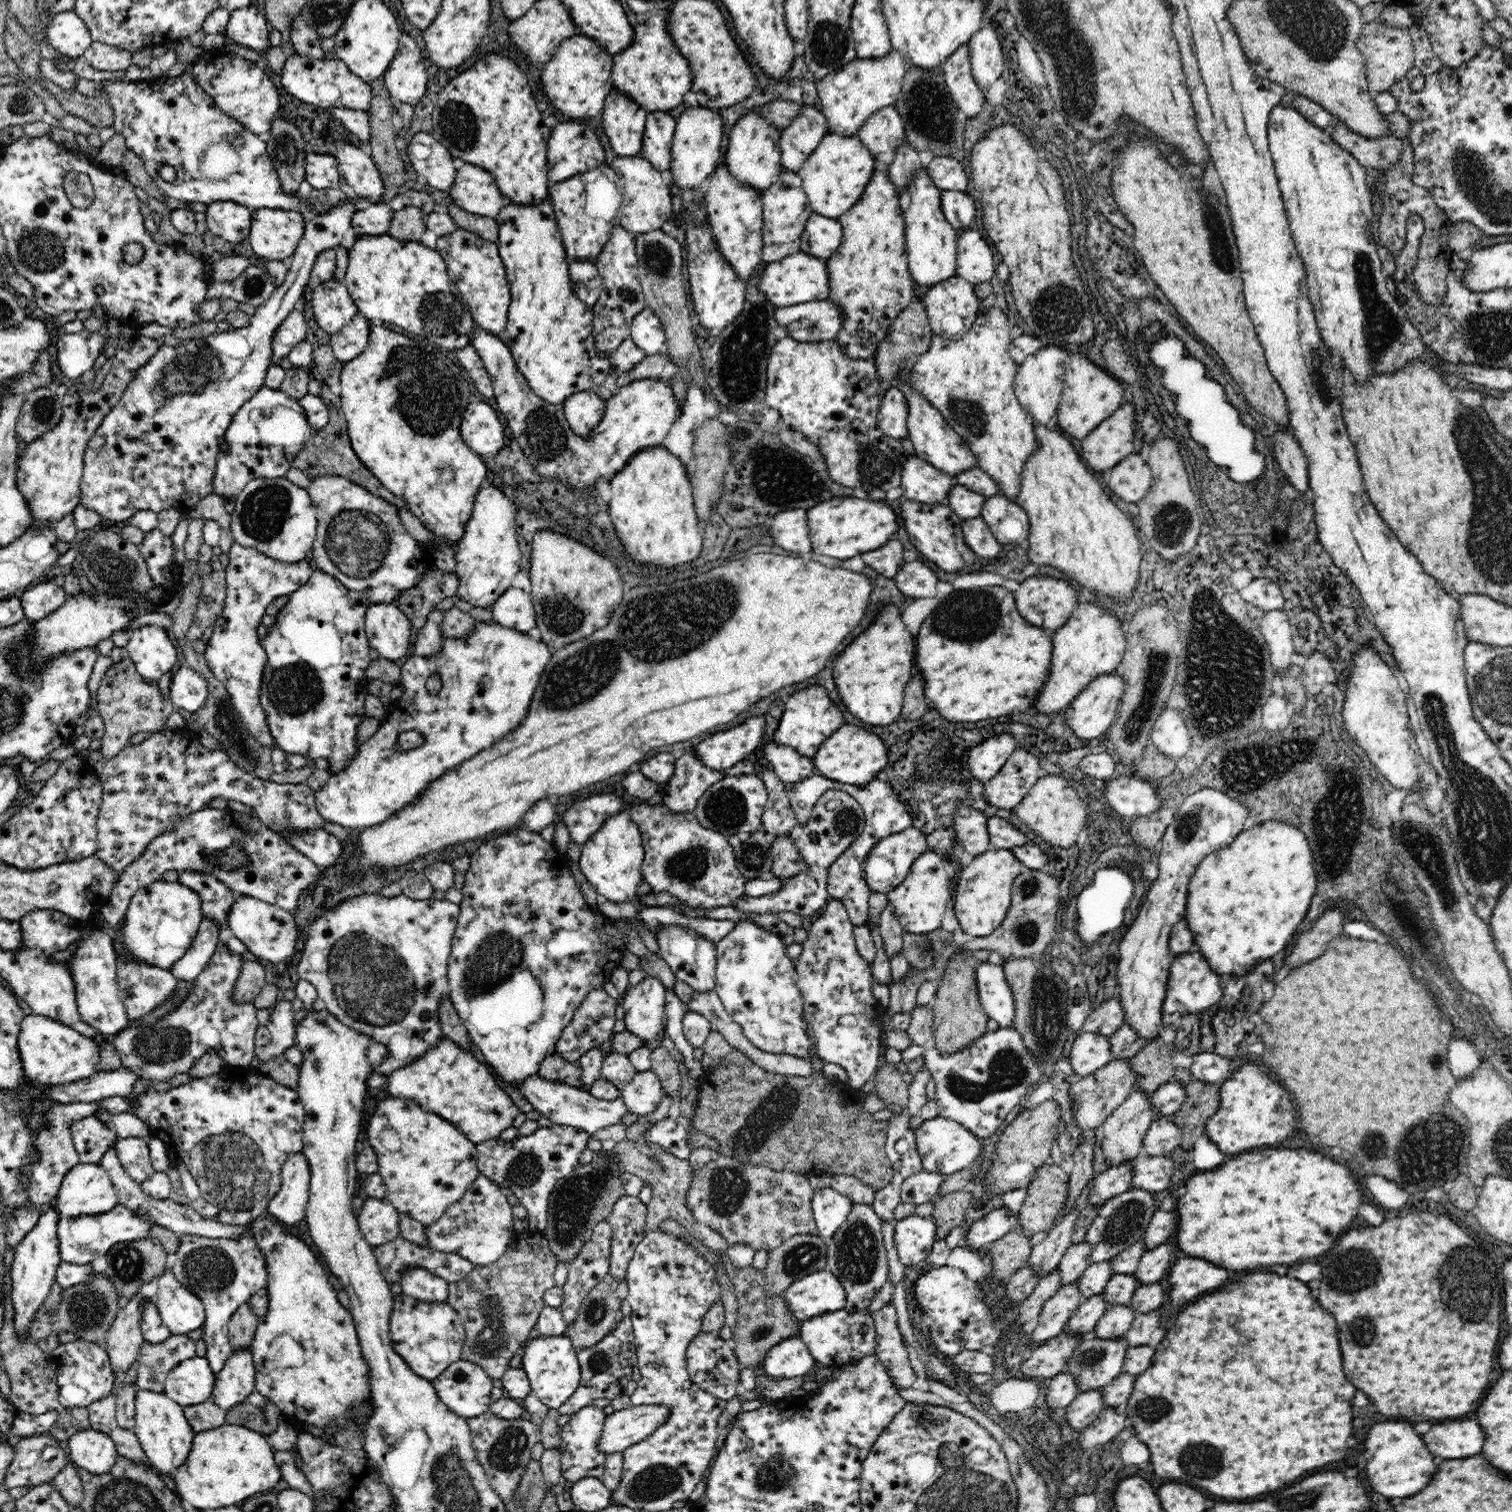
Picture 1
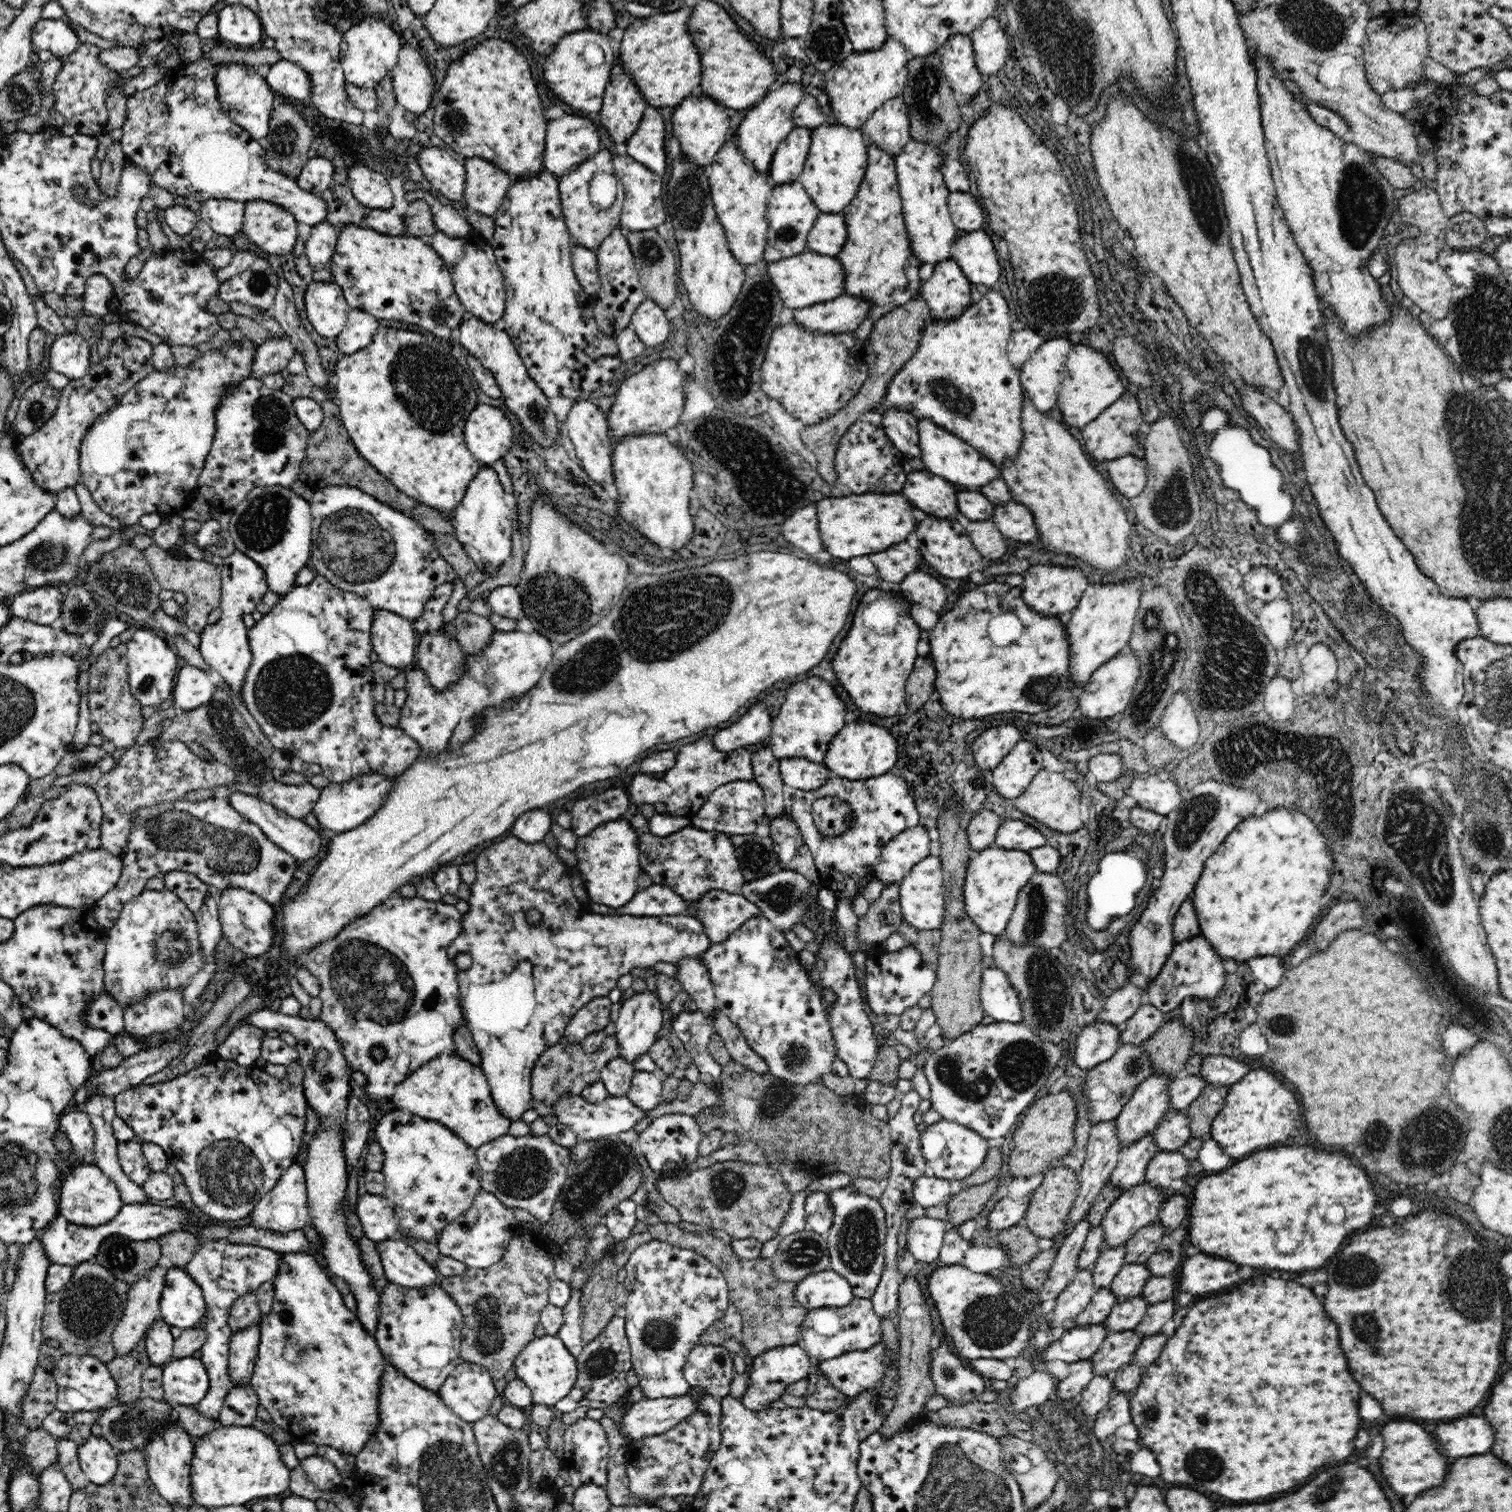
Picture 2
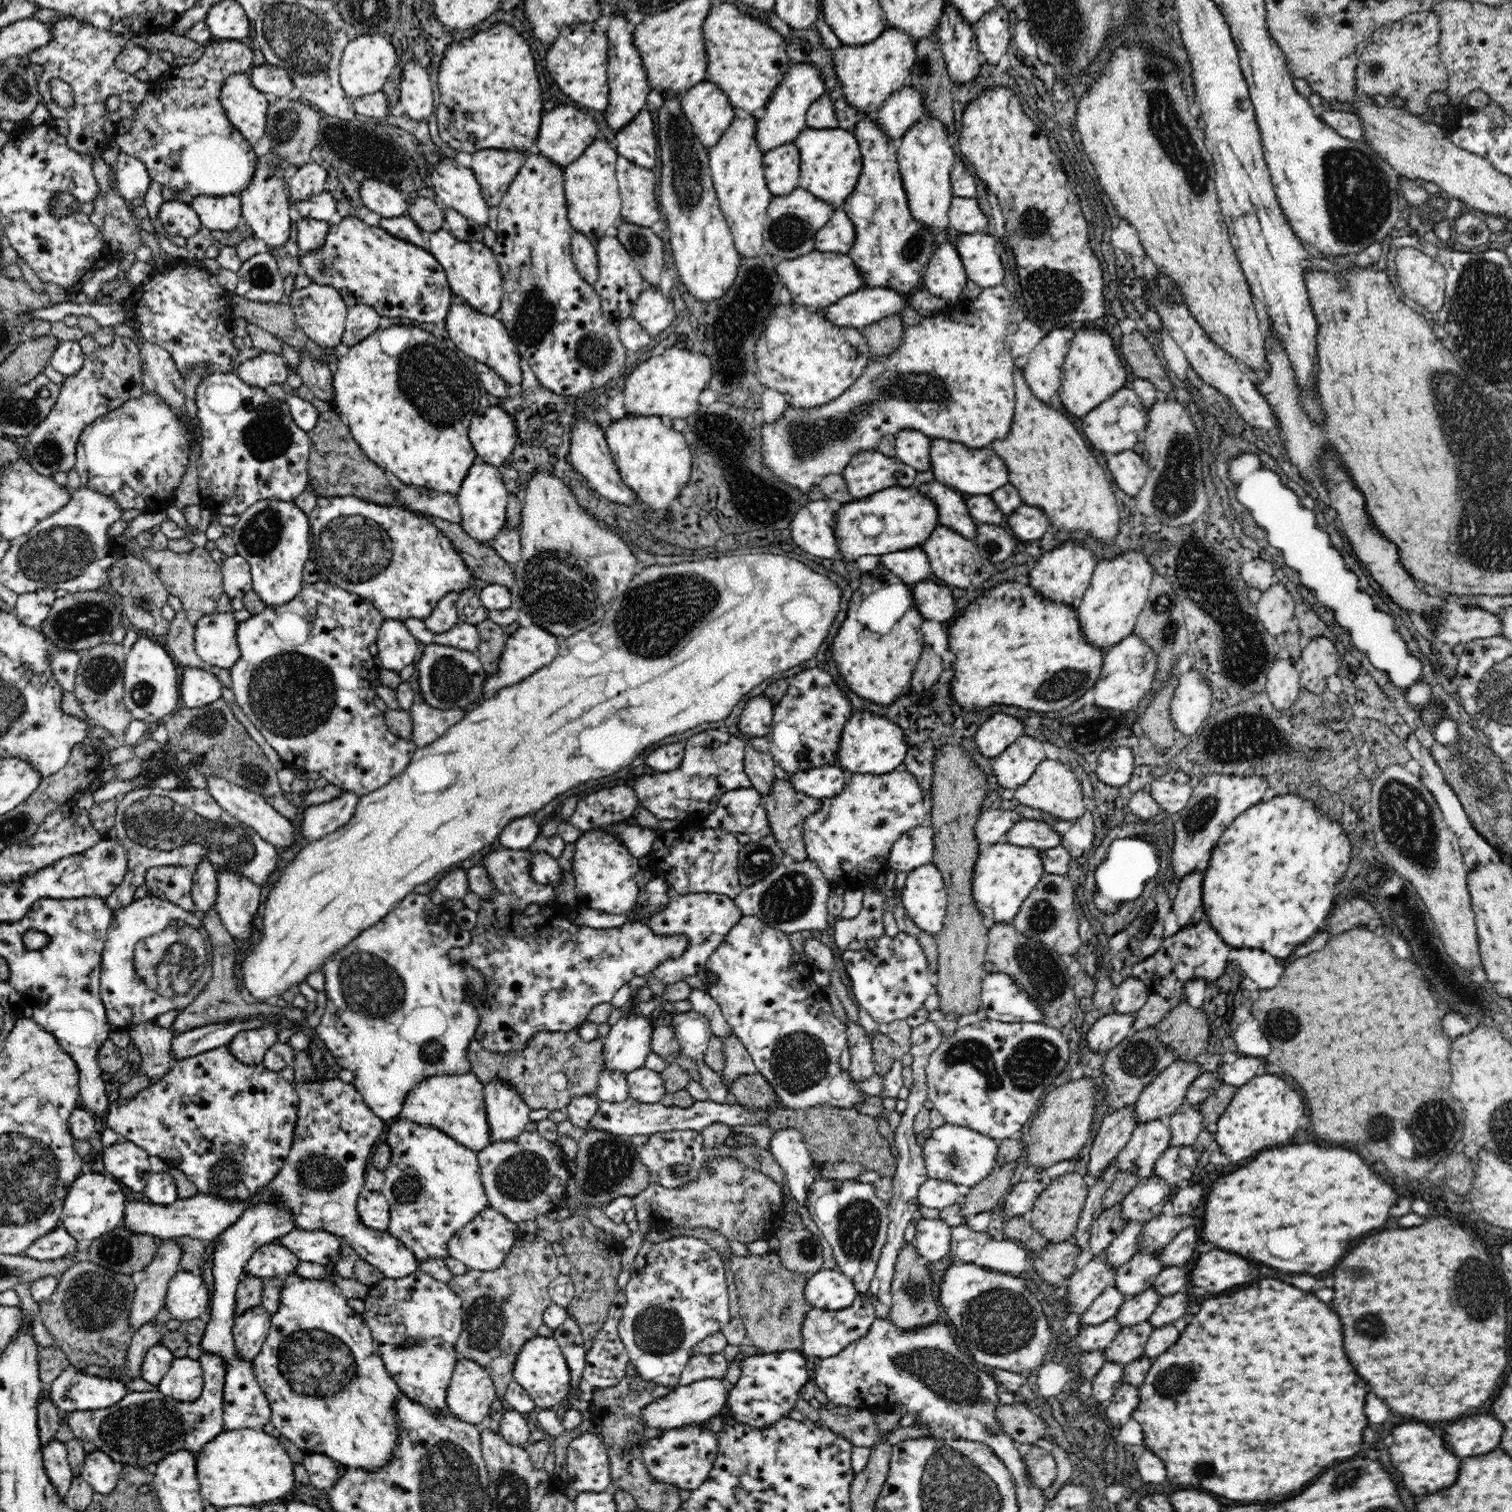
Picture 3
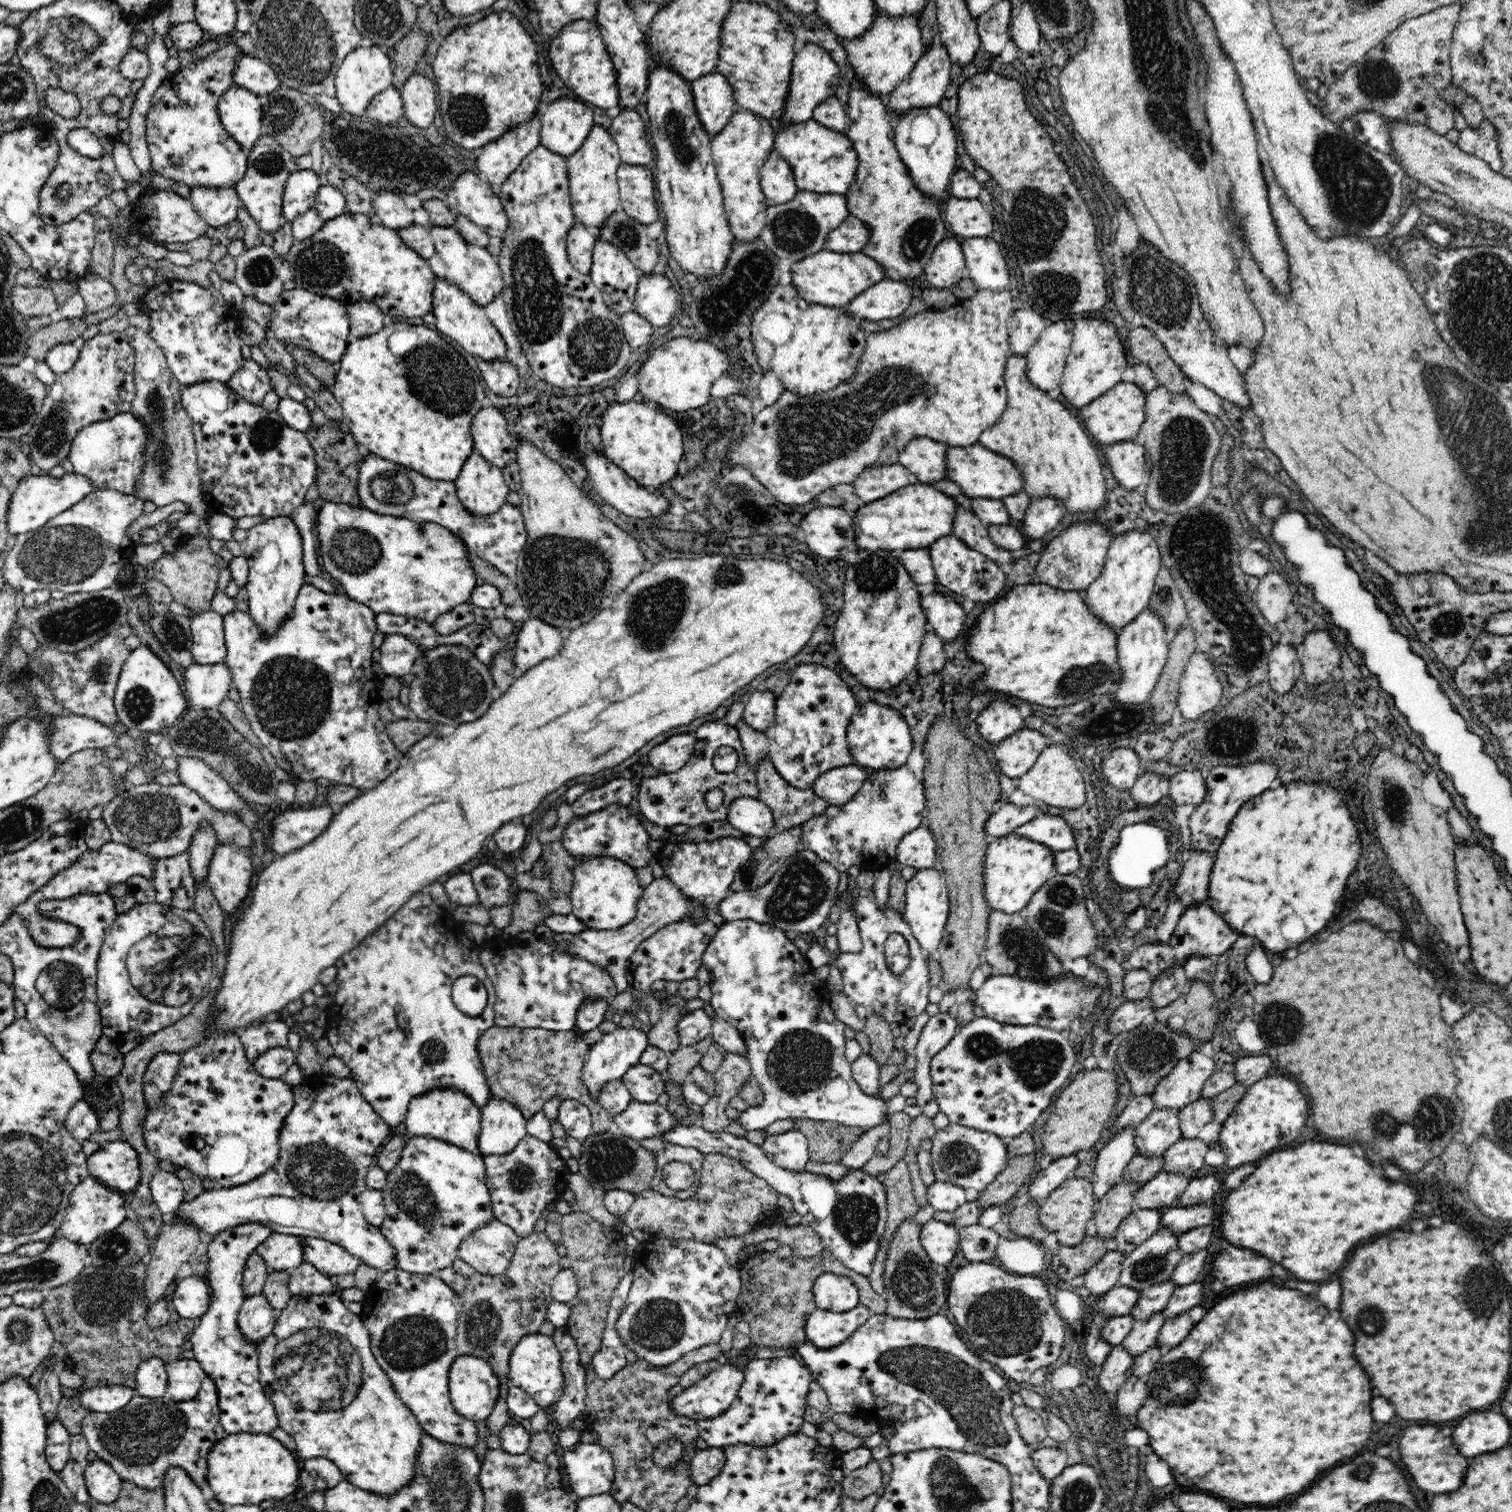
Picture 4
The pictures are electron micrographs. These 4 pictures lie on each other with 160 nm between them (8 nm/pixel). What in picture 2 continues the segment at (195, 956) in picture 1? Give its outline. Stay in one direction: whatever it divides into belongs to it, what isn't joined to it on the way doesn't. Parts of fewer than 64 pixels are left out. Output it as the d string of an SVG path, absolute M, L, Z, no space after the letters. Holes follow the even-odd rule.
M211 887L208 890L208 896L202 902L202 906L194 912L205 960L210 959L211 955L214 954L214 948L216 948L220 936L223 935L219 919L219 892L215 887Z

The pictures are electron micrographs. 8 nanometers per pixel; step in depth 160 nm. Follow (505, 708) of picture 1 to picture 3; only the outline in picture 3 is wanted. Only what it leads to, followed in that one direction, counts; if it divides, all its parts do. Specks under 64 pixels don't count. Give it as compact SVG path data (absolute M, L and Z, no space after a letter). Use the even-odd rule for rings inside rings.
M535 623L529 627L519 627L514 633L507 637L504 653L500 658L500 670L496 676L488 675L488 682L484 686L484 693L496 694L502 688L511 686L526 679L529 675L534 675L540 668L551 664L558 653L558 640L556 635L544 630ZM412 682L412 689L416 692L412 709L409 711L414 722L413 742L418 747L432 744L444 735L448 728L457 724L466 716L464 710L435 710L424 703L419 693L419 683ZM344 791L344 794L336 800L307 806L302 812L298 828L300 836L311 843L331 832L336 832L340 826L348 824L359 798L352 792Z

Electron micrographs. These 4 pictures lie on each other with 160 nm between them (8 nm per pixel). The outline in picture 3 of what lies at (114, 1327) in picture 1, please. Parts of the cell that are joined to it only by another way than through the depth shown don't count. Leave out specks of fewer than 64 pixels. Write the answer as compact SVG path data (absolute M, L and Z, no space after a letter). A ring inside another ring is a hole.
M176 1238L162 1239L152 1262L144 1268L145 1278L137 1284L134 1293L129 1314L132 1331L156 1318L156 1314L165 1306L169 1283L178 1273L181 1256L181 1246Z

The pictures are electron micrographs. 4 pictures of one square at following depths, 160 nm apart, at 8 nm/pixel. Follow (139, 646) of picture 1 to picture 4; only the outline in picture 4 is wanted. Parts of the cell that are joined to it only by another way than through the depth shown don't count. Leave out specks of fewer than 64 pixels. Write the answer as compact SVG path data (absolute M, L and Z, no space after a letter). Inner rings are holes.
M146 644L132 650L122 666L115 689L114 707L118 727L128 733L163 733L188 711L189 704L174 674L152 653Z

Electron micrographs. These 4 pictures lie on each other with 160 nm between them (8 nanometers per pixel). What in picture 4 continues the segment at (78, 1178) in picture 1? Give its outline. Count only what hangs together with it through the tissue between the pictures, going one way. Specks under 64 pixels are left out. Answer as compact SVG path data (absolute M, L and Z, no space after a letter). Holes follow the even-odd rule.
M92 1177L77 1184L72 1192L60 1225L61 1236L70 1242L86 1245L118 1228L127 1219L126 1204L120 1193L108 1189Z

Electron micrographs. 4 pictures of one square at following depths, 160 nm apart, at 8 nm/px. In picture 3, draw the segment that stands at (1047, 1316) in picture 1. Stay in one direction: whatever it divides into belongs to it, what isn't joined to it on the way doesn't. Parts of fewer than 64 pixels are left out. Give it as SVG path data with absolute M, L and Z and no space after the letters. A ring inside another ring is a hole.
M1103 1254L1092 1258L1086 1266L1074 1272L1067 1288L1066 1302L1069 1312L1082 1314L1095 1298L1098 1298L1105 1288L1114 1285L1117 1270L1110 1267Z

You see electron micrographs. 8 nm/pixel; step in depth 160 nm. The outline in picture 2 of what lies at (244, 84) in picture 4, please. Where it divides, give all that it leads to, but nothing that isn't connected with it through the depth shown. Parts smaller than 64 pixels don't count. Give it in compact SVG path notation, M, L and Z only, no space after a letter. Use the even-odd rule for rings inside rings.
M279 60L268 66L264 79L272 92L281 96L298 98L298 100L311 97L308 73L288 60Z

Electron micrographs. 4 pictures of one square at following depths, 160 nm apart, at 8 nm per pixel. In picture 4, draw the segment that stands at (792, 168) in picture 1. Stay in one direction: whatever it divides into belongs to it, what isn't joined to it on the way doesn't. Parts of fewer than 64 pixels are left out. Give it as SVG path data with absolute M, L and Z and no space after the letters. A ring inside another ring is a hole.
M774 150L762 165L759 178L762 193L768 201L771 200L776 206L794 200L796 193L799 192L788 161Z

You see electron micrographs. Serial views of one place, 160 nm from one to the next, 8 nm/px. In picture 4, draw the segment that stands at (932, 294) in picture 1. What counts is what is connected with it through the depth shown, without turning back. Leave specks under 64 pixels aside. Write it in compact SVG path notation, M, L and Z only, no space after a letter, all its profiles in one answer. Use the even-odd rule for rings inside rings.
M955 237L944 238L932 251L923 272L936 289L948 289L966 276L965 256Z

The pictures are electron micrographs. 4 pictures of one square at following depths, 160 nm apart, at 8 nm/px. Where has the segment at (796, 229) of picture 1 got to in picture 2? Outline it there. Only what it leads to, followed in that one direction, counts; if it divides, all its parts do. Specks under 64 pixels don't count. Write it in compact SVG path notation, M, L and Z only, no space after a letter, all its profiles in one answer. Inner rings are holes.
M797 181L784 186L775 186L768 200L767 208L767 246L763 258L768 263L776 262L808 251L808 234L812 230L820 210L808 192Z

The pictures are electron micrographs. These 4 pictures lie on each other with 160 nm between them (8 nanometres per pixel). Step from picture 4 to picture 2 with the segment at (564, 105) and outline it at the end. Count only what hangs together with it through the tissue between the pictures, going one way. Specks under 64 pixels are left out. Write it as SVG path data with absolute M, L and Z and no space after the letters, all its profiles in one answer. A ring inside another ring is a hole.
M563 114L558 120L550 120L547 124L545 138L545 150L543 156L543 167L548 173L560 178L578 167L580 162L594 156L602 145L600 145L600 134L592 120L574 114Z

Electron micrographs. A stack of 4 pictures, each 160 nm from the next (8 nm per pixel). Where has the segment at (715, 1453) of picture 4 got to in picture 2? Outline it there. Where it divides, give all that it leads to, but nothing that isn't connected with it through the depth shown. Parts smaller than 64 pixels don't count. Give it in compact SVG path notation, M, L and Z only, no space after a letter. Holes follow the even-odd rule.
M715 1396L704 1397L701 1405L698 1414L693 1414L664 1434L629 1441L625 1457L627 1458L627 1475L632 1500L645 1498L645 1500L654 1502L660 1496L676 1497L680 1494L692 1496L700 1490L704 1474L708 1470L714 1453L719 1448L721 1438L719 1429L721 1407L718 1399Z

